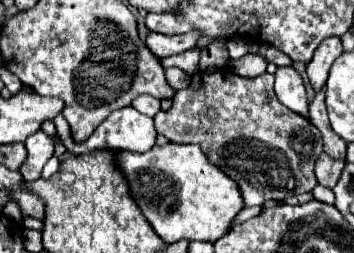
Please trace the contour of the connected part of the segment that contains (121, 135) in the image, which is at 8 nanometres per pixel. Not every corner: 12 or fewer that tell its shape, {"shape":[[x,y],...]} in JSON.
{"shape":[[127,106],[115,110],[87,142],[73,142],[62,114],[54,119],[69,152],[155,146],[153,118]]}

